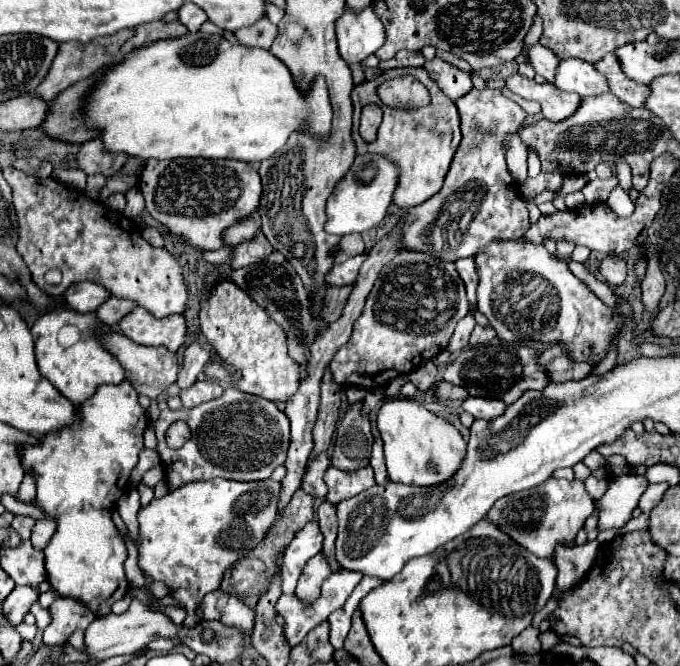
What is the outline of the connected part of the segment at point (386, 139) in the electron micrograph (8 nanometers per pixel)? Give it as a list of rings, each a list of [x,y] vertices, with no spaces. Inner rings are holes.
[[[423,67],[389,69],[389,71],[381,73],[379,77],[371,79],[371,81],[355,85],[351,97],[353,97],[353,107],[355,107],[355,113],[353,113],[353,139],[357,143],[357,153],[359,155],[377,153],[377,155],[389,157],[393,163],[397,163],[399,185],[397,185],[395,195],[393,195],[393,203],[399,209],[411,209],[415,205],[421,205],[429,197],[433,197],[441,189],[441,185],[445,181],[445,175],[449,171],[451,159],[453,159],[453,155],[459,147],[459,141],[461,141],[459,113],[457,113],[455,103],[435,85],[435,81],[429,79],[429,75]],[[401,75],[411,75],[411,77],[419,79],[429,89],[431,103],[427,107],[421,107],[421,109],[415,109],[415,111],[411,111],[411,109],[393,109],[393,107],[387,107],[387,105],[377,101],[377,87],[381,83],[385,83],[389,79],[395,79],[395,77],[401,77]],[[367,103],[375,103],[383,109],[383,123],[377,131],[375,143],[365,143],[359,135],[359,131],[357,131],[361,109]]]

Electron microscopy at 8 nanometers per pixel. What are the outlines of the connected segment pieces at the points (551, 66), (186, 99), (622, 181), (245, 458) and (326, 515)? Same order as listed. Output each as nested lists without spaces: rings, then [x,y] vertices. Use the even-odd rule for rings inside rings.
[[[541,43],[527,47],[525,55],[527,55],[527,63],[535,69],[535,73],[545,77],[549,83],[553,83],[553,75],[557,71],[559,57],[551,49],[545,49]]]
[[[203,31],[153,41],[153,45],[133,49],[131,53],[127,53],[123,59],[115,61],[109,67],[109,73],[105,73],[105,77],[101,77],[101,81],[97,81],[97,89],[93,89],[93,93],[89,93],[89,101],[85,101],[85,127],[87,129],[99,129],[99,137],[101,137],[101,143],[105,145],[105,149],[109,149],[109,153],[125,153],[129,157],[139,157],[143,161],[145,159],[205,157],[205,159],[239,159],[245,163],[261,163],[263,159],[269,159],[275,151],[279,151],[285,145],[285,141],[289,139],[289,133],[293,129],[297,129],[299,125],[309,127],[313,133],[327,135],[331,129],[331,117],[333,117],[331,103],[329,103],[327,89],[325,89],[325,81],[321,77],[317,77],[313,81],[309,95],[303,97],[299,93],[299,89],[295,87],[289,69],[285,65],[281,65],[281,61],[277,57],[273,57],[273,53],[269,53],[265,49],[257,49],[257,47],[245,47],[241,43],[231,43],[221,35],[203,33]]]
[[[617,163],[617,177],[619,177],[619,185],[623,187],[623,191],[629,193],[629,189],[631,189],[631,169],[625,163]]]
[[[229,387],[219,399],[201,403],[193,409],[163,409],[155,423],[155,433],[159,441],[157,453],[169,481],[169,491],[191,481],[205,481],[215,477],[237,481],[269,479],[271,473],[285,463],[289,449],[287,415],[279,411],[273,401],[241,393],[233,387]],[[177,419],[189,423],[191,439],[181,449],[169,449],[165,443],[165,431]]]
[[[323,501],[317,509],[317,519],[321,525],[321,531],[325,535],[325,543],[323,543],[323,555],[329,561],[333,573],[341,571],[341,565],[337,565],[337,559],[333,557],[333,545],[337,539],[337,515],[335,515],[335,505],[329,501]]]

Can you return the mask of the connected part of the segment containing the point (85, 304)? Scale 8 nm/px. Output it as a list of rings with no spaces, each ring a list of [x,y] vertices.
[[[85,281],[85,283],[77,283],[71,285],[65,293],[63,299],[65,303],[81,313],[95,313],[99,309],[99,305],[103,305],[103,301],[109,297],[109,291],[103,289],[103,285],[97,285],[93,281]]]

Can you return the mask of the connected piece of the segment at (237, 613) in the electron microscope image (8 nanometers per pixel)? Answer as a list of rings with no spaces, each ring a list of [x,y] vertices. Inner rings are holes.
[[[217,589],[213,593],[207,593],[197,609],[201,609],[203,621],[221,621],[229,627],[237,627],[245,635],[243,643],[245,645],[251,643],[255,613],[235,595],[229,595],[229,593],[223,593],[221,589]]]

